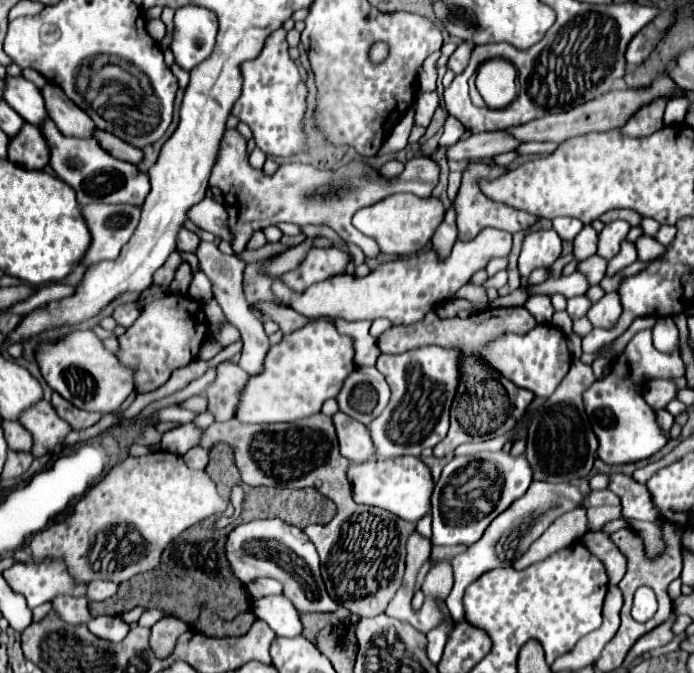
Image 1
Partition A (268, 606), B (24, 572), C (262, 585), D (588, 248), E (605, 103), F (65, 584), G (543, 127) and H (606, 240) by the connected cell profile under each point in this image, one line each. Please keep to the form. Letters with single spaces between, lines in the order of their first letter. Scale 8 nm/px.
A
B F
C
D
E G
H

